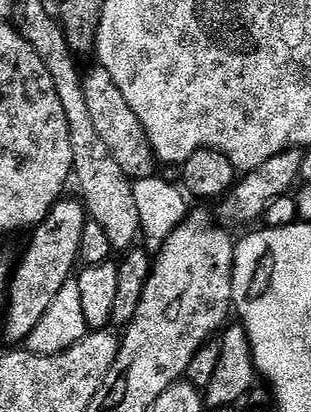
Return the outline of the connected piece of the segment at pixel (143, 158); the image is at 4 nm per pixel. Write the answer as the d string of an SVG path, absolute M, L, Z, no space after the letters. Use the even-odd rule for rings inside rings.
M95 64L89 72L87 70L84 73L82 84L84 97L87 99L87 110L90 111L91 118L94 120L99 138L106 143L107 150L114 155L115 162L122 167L123 172L132 180L142 180L156 175L157 159L146 131L143 130L142 123L131 110L131 106L128 106L123 92L115 86L106 68Z

